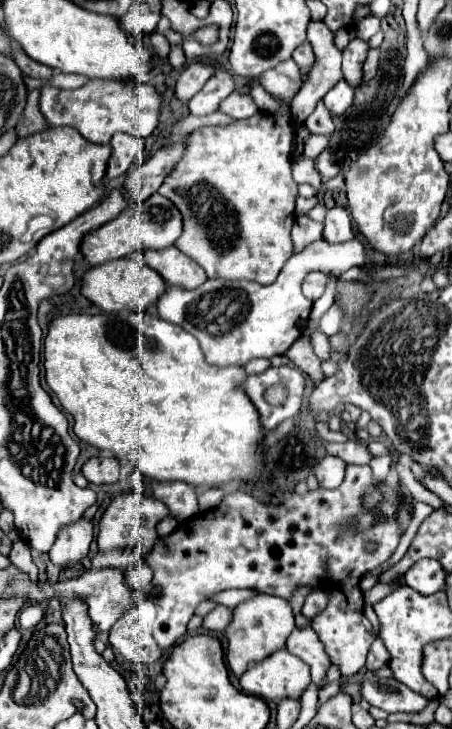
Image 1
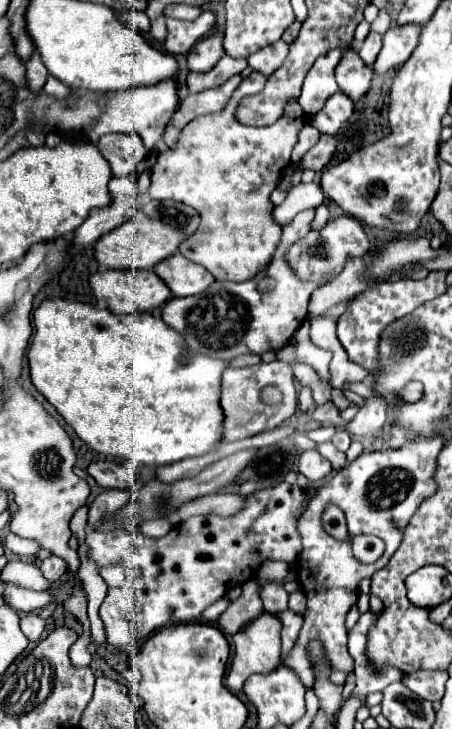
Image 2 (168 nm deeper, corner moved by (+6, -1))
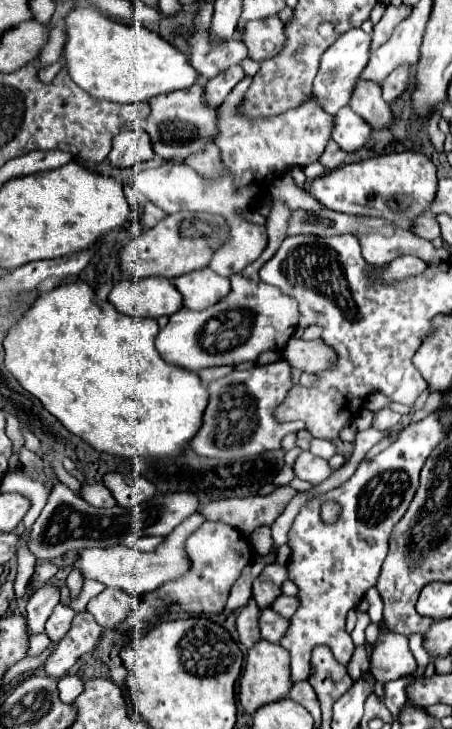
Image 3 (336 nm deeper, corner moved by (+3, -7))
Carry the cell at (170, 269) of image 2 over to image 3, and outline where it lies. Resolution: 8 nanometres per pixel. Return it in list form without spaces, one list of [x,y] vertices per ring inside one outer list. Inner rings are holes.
[[[199,269],[181,275],[179,279],[173,279],[173,285],[183,295],[183,305],[195,311],[215,305],[231,289],[229,279],[223,279],[221,275],[215,275],[209,269]]]

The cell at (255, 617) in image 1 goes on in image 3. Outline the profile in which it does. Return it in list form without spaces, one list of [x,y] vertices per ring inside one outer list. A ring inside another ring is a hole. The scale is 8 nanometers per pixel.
[[[259,639],[249,649],[247,661],[245,661],[245,669],[243,669],[241,679],[239,679],[239,701],[241,701],[243,709],[247,713],[253,713],[255,709],[259,709],[265,703],[283,699],[289,693],[289,689],[291,689],[289,655],[287,655],[285,647],[281,647],[279,643],[271,643],[267,639]]]

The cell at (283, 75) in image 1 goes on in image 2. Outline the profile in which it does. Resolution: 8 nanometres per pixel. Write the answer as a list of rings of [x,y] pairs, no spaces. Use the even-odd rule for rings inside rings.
[[[280,39],[276,43],[260,49],[260,53],[254,53],[252,57],[248,57],[248,65],[254,71],[270,75],[270,73],[274,73],[284,63],[286,55],[288,55],[288,45]]]

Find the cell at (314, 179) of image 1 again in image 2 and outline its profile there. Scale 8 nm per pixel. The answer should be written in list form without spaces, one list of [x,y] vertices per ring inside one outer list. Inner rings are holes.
[[[320,135],[320,141],[302,157],[300,169],[312,169],[320,173],[322,167],[330,163],[334,151],[336,151],[336,139],[332,135]]]

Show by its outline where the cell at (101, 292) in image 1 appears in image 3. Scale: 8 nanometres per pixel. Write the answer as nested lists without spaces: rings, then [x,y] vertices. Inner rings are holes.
[[[163,277],[121,279],[113,285],[109,301],[119,313],[151,319],[173,315],[183,307],[183,297],[173,287],[171,279]]]

